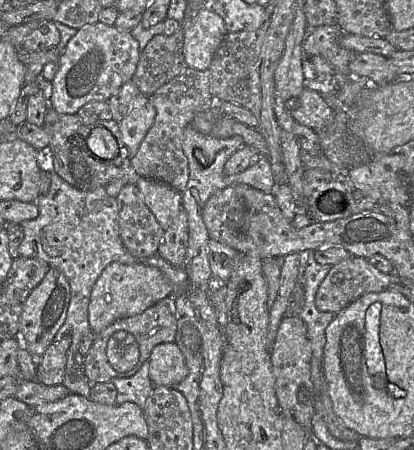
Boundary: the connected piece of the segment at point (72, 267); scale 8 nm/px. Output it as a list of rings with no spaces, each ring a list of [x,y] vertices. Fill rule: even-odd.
[[[54,170],[51,174],[52,179],[49,191],[45,195],[40,194],[35,202],[39,208],[39,215],[33,220],[20,223],[24,231],[24,239],[18,247],[18,251],[22,257],[36,257],[45,261],[50,268],[60,270],[69,282],[70,302],[66,320],[57,331],[53,342],[60,342],[67,334],[70,335],[71,343],[67,351],[65,367],[66,375],[62,385],[67,387],[70,394],[77,394],[89,398],[92,385],[84,377],[81,371],[81,365],[77,365],[75,355],[78,352],[82,338],[87,333],[93,333],[88,320],[88,306],[91,291],[102,271],[113,262],[112,258],[115,252],[127,252],[129,256],[132,255],[126,250],[120,237],[117,198],[109,196],[105,186],[100,186],[89,191],[81,191],[64,181]]]

